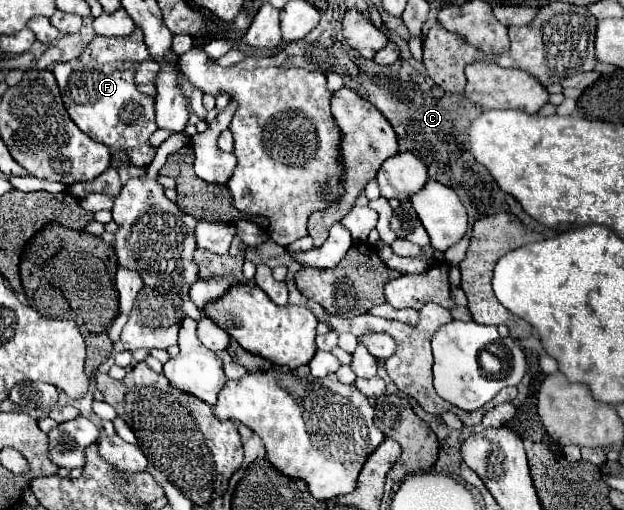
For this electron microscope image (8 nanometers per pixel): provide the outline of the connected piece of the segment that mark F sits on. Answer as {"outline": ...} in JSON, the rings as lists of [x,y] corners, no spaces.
{"outline":[[[136,26],[136,30],[128,36],[114,36],[114,38],[96,36],[86,46],[86,50],[82,52],[82,56],[78,60],[56,64],[52,70],[56,76],[56,82],[60,86],[64,106],[66,106],[70,118],[74,120],[74,124],[80,130],[84,130],[84,134],[88,134],[94,142],[102,142],[106,146],[112,146],[110,152],[120,150],[120,148],[128,150],[134,166],[148,166],[156,154],[154,148],[150,148],[150,144],[148,144],[148,138],[158,128],[154,122],[154,98],[140,94],[134,84],[134,70],[136,70],[138,62],[144,62],[146,58],[152,58],[152,56],[146,50],[142,30],[138,30],[138,26]]]}

